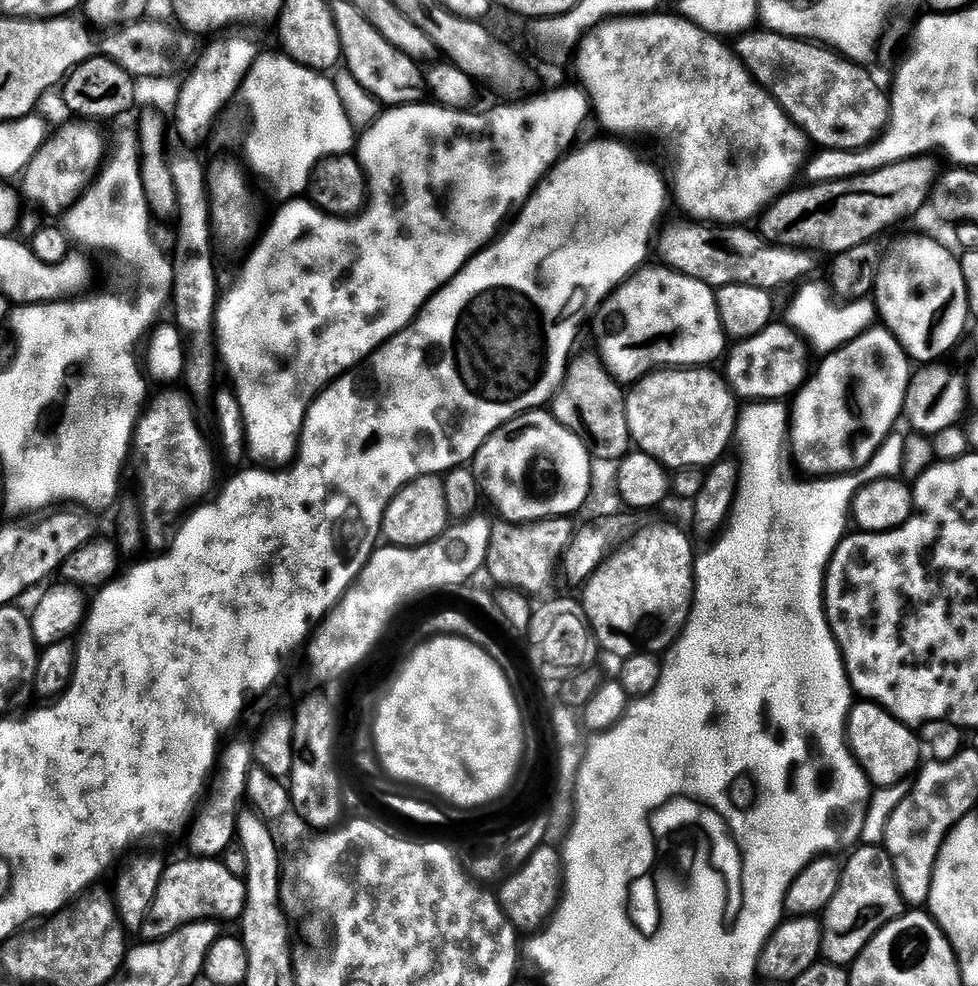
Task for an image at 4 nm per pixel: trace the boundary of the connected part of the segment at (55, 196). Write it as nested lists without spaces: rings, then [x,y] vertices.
[[[81,125],[64,128],[56,137],[53,135],[47,139],[36,157],[29,163],[28,169],[23,172],[19,181],[21,184],[18,184],[19,191],[27,203],[29,200],[30,203],[45,208],[52,216],[59,217],[67,213],[68,209],[80,199],[84,189],[97,175],[106,154],[103,152],[104,146],[101,140],[90,129],[93,127]]]

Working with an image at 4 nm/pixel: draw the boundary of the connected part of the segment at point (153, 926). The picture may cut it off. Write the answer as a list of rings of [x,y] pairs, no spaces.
[[[187,858],[188,860],[176,860],[169,863],[162,874],[162,882],[158,886],[158,894],[154,898],[154,906],[150,906],[150,914],[146,914],[146,922],[142,929],[145,941],[164,940],[170,934],[174,934],[179,928],[187,924],[196,924],[199,920],[224,920],[239,919],[244,914],[244,907],[248,901],[248,885],[243,879],[230,870],[216,858]]]

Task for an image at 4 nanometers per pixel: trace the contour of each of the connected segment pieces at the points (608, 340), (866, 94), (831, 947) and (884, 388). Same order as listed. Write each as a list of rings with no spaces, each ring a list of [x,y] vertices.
[[[645,266],[639,272],[633,272],[595,313],[596,340],[600,343],[598,356],[609,375],[620,386],[631,386],[649,372],[657,370],[712,366],[726,352],[724,327],[718,314],[718,302],[713,288],[673,268],[659,267]]]
[[[749,30],[734,45],[734,55],[744,63],[753,80],[764,87],[779,103],[788,118],[802,129],[813,145],[821,149],[835,148],[838,152],[854,152],[864,145],[864,120],[882,120],[887,124],[890,96],[868,73],[867,67],[858,65],[839,52],[811,40],[795,40],[767,30]]]
[[[872,844],[859,848],[851,853],[853,856],[848,861],[843,861],[838,890],[822,913],[824,937],[820,951],[823,959],[830,964],[853,964],[870,938],[874,938],[882,926],[897,920],[906,911],[904,899],[896,885],[894,866],[887,852],[883,847],[876,845],[875,848]]]
[[[885,326],[865,327],[859,336],[849,340],[844,347],[827,353],[821,360],[824,361],[821,362],[820,369],[811,373],[810,379],[795,395],[796,406],[794,404],[790,410],[790,444],[795,459],[798,464],[800,459],[799,467],[804,467],[808,471],[805,473],[814,478],[847,474],[867,466],[868,459],[883,446],[895,429],[892,427],[895,426],[896,419],[901,419],[904,399],[914,375],[913,361],[896,335]]]

